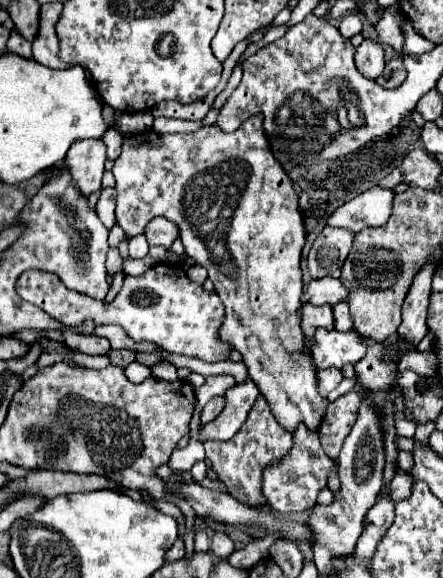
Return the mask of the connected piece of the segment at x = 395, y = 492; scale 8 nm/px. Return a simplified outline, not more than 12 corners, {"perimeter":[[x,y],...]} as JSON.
{"perimeter":[[404,471],[382,486],[382,494],[390,494],[392,502],[400,502],[411,494],[413,480]]}

